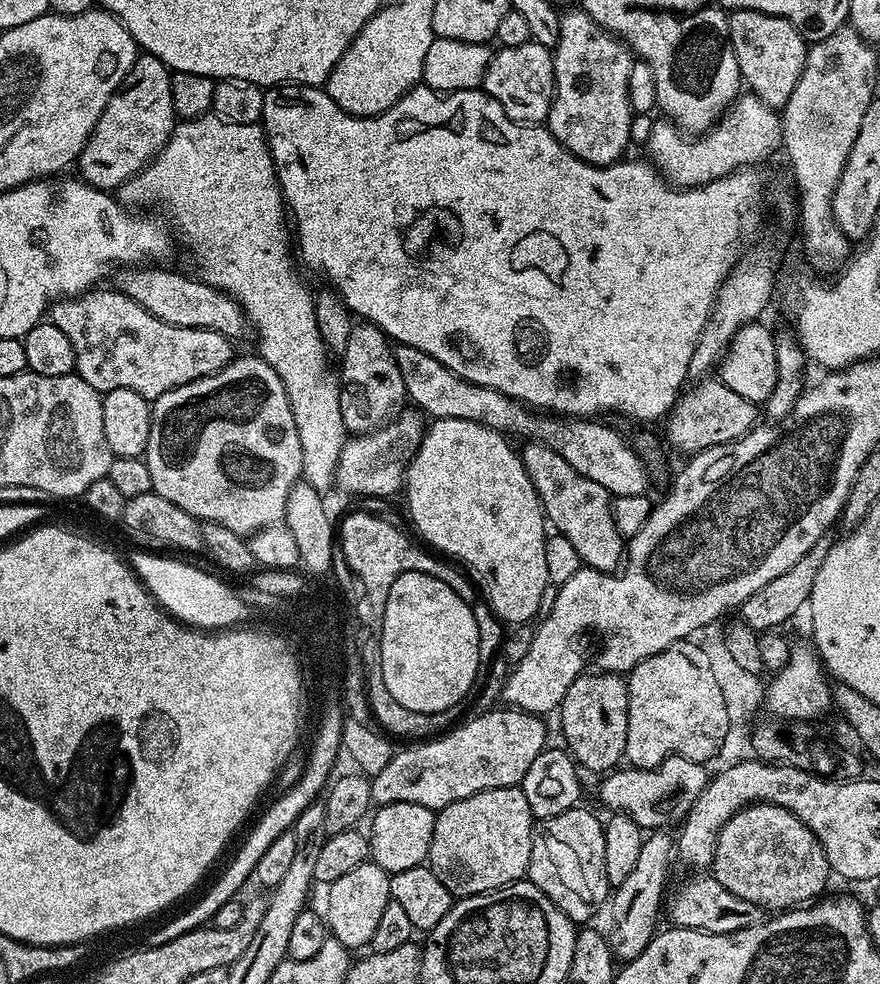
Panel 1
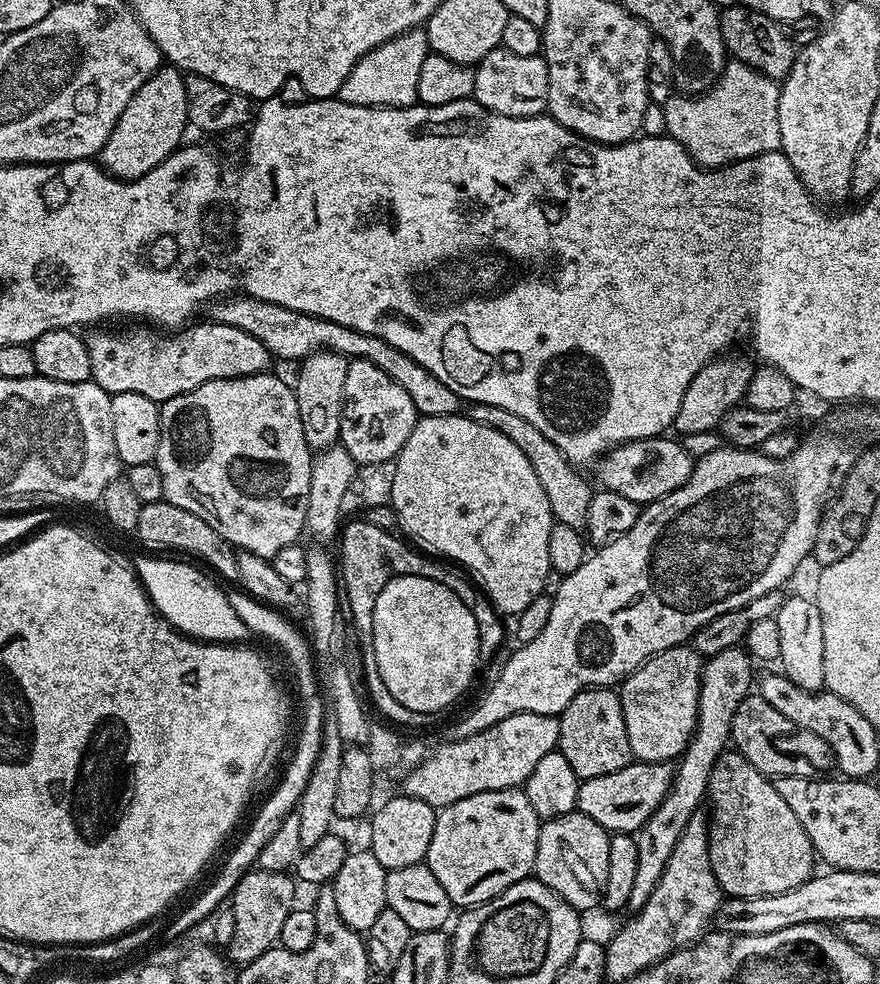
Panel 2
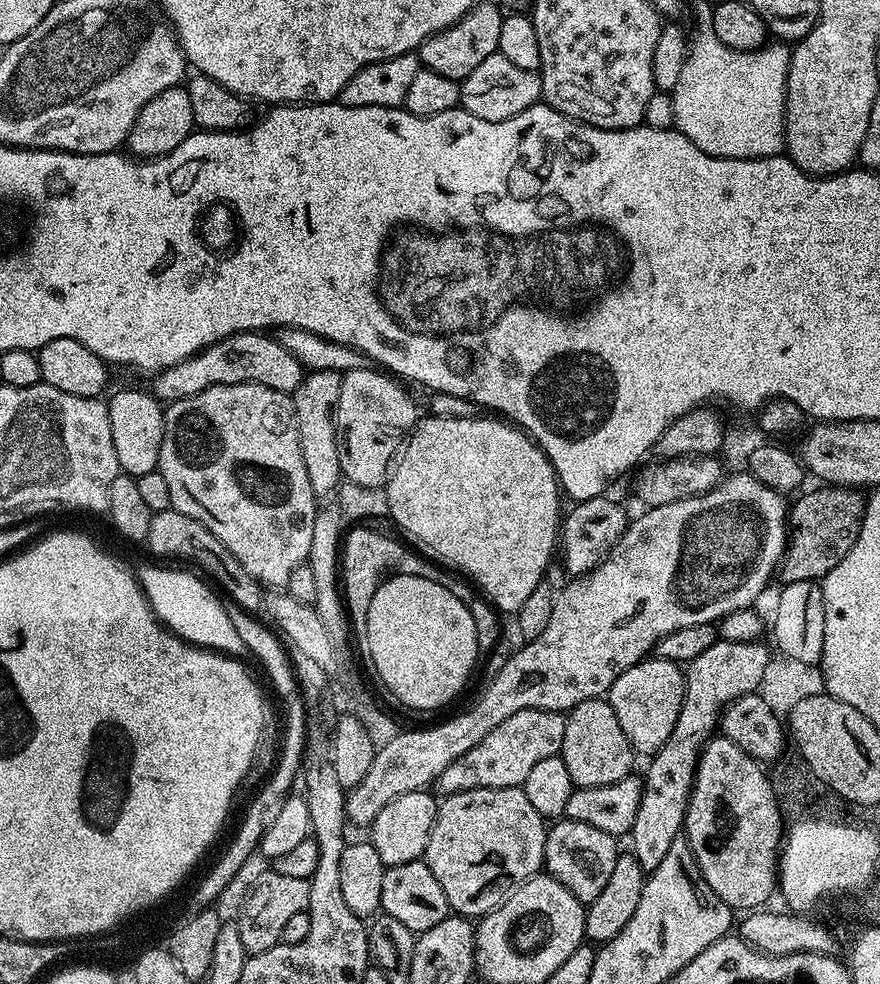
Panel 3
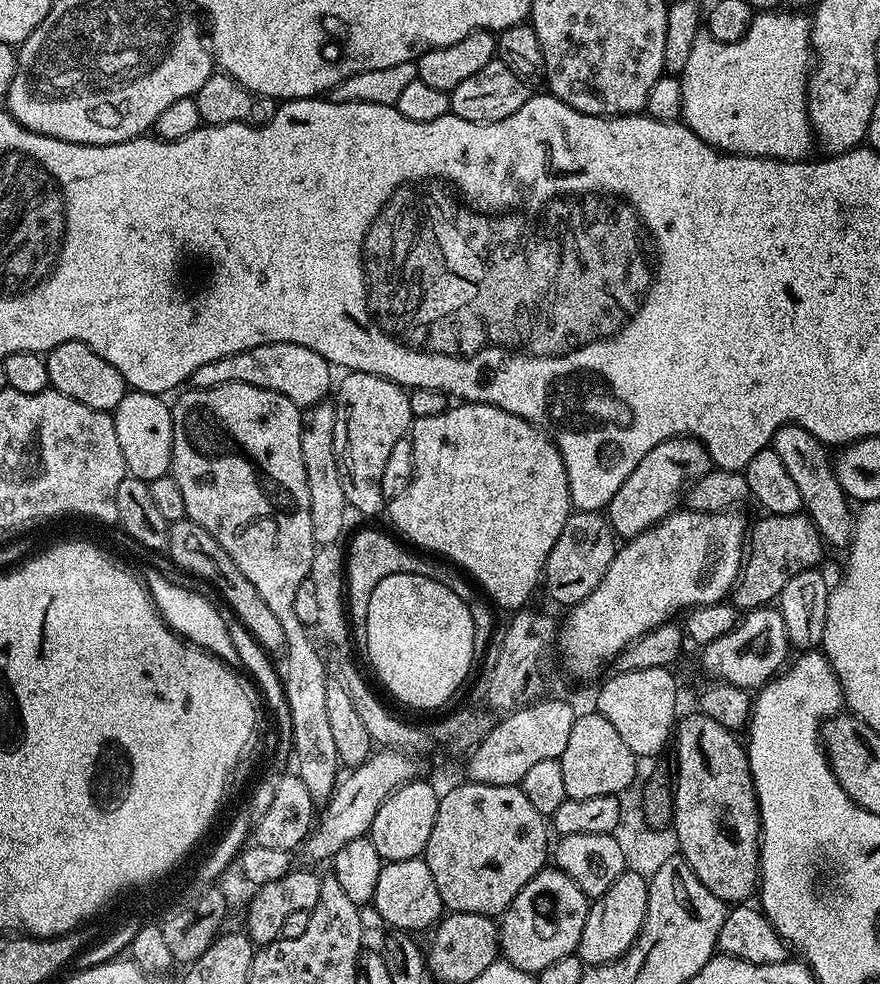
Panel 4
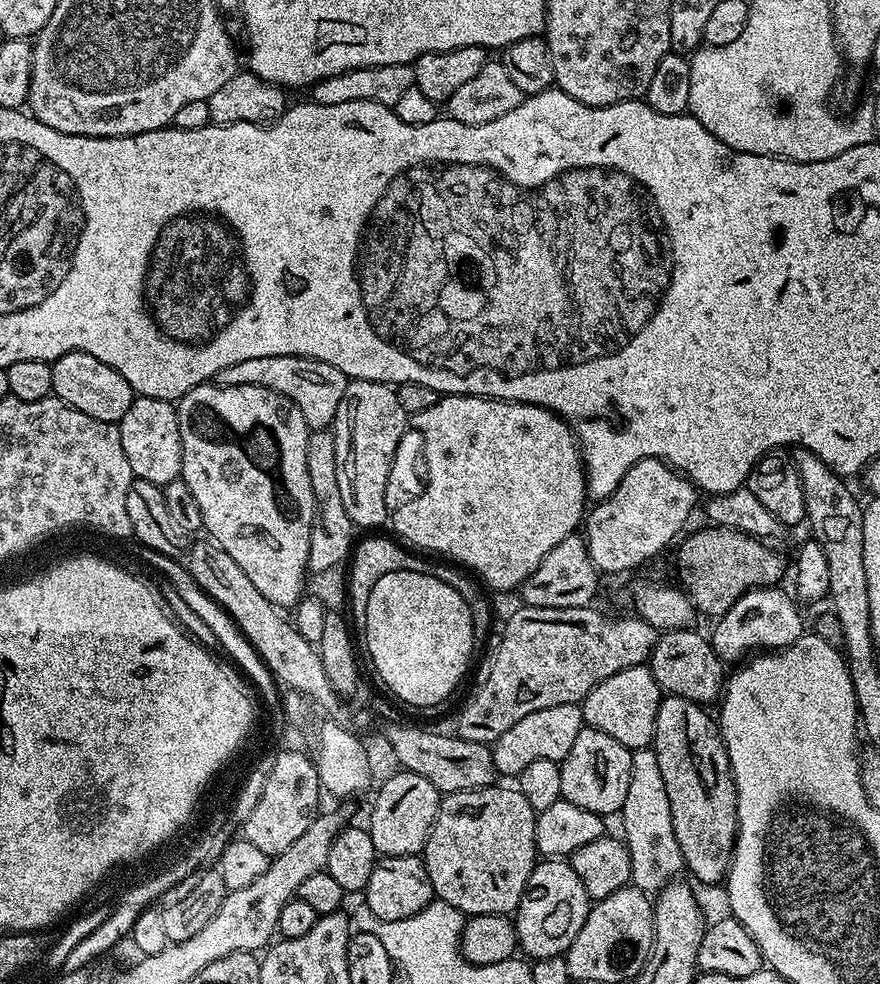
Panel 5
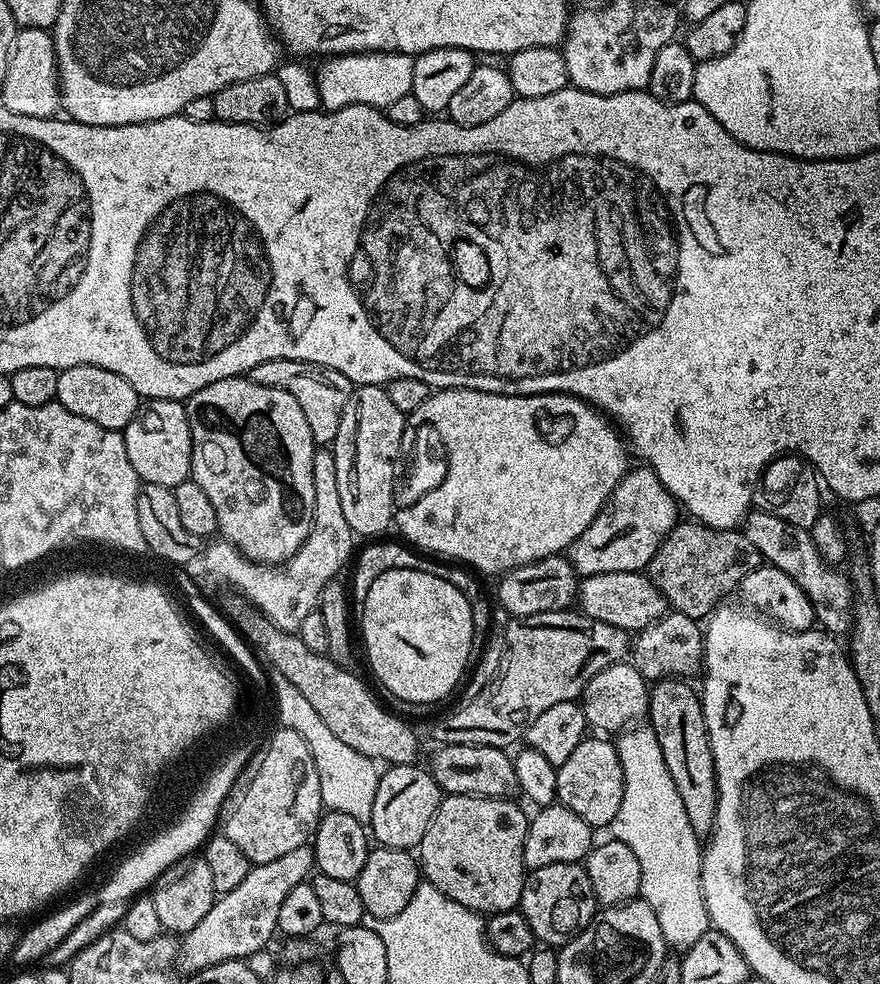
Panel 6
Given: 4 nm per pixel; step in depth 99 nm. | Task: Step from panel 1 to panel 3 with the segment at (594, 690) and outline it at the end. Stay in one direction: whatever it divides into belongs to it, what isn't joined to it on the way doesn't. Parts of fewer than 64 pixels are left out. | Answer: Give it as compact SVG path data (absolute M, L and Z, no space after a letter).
M604 698L578 702L578 706L574 706L567 713L566 735L562 738L559 756L566 762L566 770L570 770L570 778L577 788L610 786L610 782L618 782L633 771L632 744L626 738L626 734L622 734L622 726L618 726L618 714L614 714L614 706L610 706Z

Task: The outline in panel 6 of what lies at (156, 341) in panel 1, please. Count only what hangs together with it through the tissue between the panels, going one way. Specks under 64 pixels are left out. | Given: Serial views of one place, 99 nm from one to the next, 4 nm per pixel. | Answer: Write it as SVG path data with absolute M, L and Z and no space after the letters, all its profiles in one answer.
M271 360L254 366L246 375L262 386L274 386L278 390L286 390L286 394L294 394L294 398L298 398L298 406L302 406L302 414L306 414L310 422L317 445L328 446L335 440L338 422L342 422L342 410L354 387L346 374L305 360Z

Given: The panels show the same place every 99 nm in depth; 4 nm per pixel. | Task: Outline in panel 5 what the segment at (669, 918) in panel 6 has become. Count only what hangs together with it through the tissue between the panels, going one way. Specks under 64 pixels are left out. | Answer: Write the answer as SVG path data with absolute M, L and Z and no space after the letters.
M651 747L638 748L632 752L630 790L626 790L623 816L622 839L632 859L631 883L649 894L659 893L665 884L677 879L685 867L678 838L674 836L674 822L670 818L670 798L666 798L666 785L662 782L658 758Z

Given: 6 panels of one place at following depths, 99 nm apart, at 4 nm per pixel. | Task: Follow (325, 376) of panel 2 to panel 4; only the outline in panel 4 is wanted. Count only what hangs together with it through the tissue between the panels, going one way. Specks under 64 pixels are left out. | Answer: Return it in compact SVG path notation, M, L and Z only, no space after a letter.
M321 402L307 409L302 416L302 466L306 466L306 486L312 488L312 533L317 545L334 543L345 535L342 514L348 506L346 494L342 494L342 482L338 470L338 458L334 454L334 418L336 406Z

